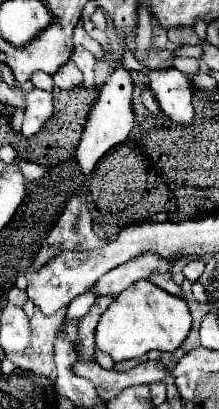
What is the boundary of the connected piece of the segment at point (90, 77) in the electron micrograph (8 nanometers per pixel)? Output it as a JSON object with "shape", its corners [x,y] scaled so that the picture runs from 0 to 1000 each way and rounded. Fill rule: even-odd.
{"shape":[[[342,112],[320,147],[329,147],[379,178],[388,213],[402,218],[425,215],[434,196],[429,164],[438,154],[429,134],[374,112]]]}

